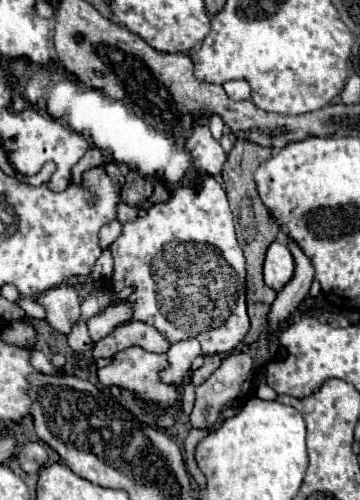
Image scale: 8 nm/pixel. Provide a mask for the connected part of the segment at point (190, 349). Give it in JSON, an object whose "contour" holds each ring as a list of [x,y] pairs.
{"contour":[[[186,339],[186,341],[172,343],[172,347],[168,349],[168,369],[164,369],[160,373],[162,381],[182,385],[184,373],[190,369],[192,361],[198,355],[200,355],[200,343],[196,339]]]}

